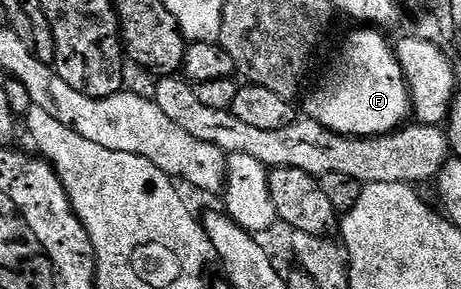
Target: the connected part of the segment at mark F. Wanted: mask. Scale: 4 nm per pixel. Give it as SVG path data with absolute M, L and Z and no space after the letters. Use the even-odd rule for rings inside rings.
M370 26L358 29L347 38L342 61L326 84L307 98L305 115L341 136L387 136L407 123L412 112L410 92L395 49L382 37L385 35Z

